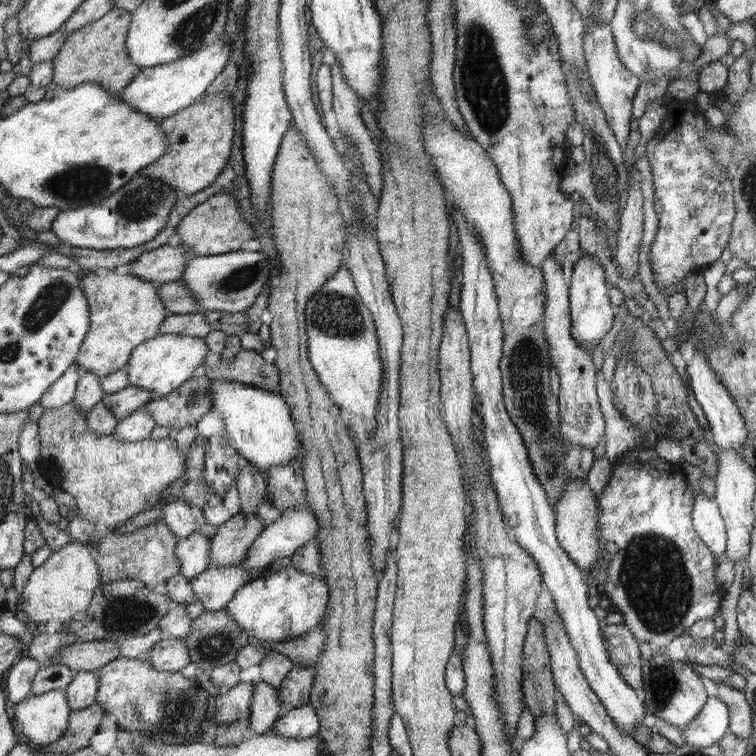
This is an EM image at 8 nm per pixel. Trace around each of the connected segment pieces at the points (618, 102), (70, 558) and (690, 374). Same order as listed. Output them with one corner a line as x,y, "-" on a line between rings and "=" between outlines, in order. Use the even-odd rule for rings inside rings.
590,23
585,27
584,51
587,73
593,85
593,92
600,102
600,106
606,111
606,120
609,120
610,128
613,129
618,145
622,146
624,151
631,132
630,122
634,120
632,99
641,82
619,61
615,40
608,23
=
70,541
53,550
45,562
28,577
15,611
22,610
35,628
70,624
75,614
89,608
95,596
94,591
102,585
101,569
93,552
93,547
88,543
78,541
=
702,349
693,352
692,360
687,364
685,375
694,396
706,414
710,425
712,440
720,449
736,449
742,452
744,442
747,439
747,428
745,420
739,411
734,398
730,396
730,391
726,385
722,384
717,372
711,367
707,354

